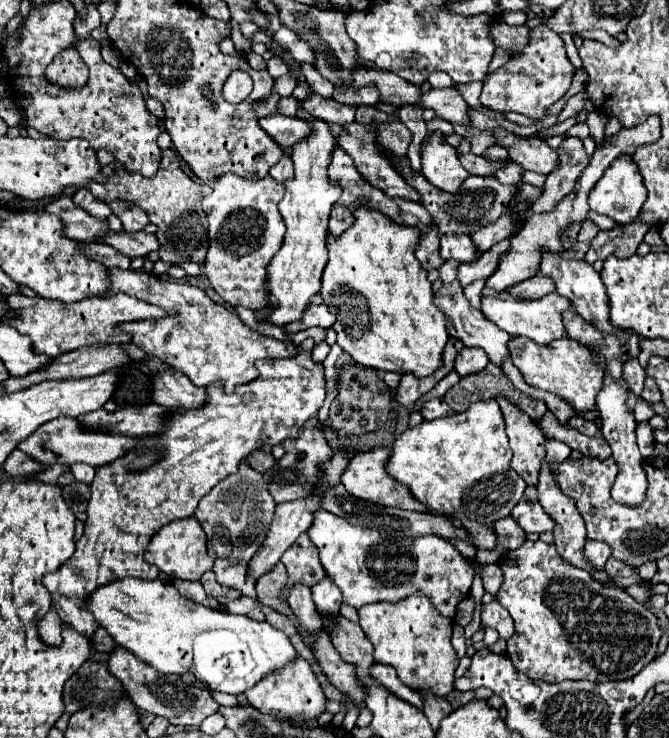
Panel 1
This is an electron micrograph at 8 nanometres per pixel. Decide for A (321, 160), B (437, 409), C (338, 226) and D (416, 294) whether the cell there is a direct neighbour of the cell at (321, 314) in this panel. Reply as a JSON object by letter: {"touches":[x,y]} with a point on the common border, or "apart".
{"A":{"touches":[300,317]},"B":"apart","C":"apart","D":{"touches":[330,311]}}

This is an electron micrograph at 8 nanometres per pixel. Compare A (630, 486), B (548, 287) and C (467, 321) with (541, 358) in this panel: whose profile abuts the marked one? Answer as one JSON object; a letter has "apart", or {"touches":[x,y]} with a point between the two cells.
{"A":{"touches":[603,376]},"B":"apart","C":{"touches":[507,346]}}

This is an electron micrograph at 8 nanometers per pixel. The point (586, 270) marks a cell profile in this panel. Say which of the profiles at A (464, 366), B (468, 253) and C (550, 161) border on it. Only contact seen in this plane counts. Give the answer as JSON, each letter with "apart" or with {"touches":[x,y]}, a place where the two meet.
{"A":"apart","B":"apart","C":"apart"}

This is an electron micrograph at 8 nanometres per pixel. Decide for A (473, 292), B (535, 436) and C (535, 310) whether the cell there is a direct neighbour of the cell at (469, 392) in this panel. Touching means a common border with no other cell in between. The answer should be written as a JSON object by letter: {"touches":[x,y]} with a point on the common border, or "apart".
{"A":"apart","B":{"touches":[516,406]},"C":"apart"}

